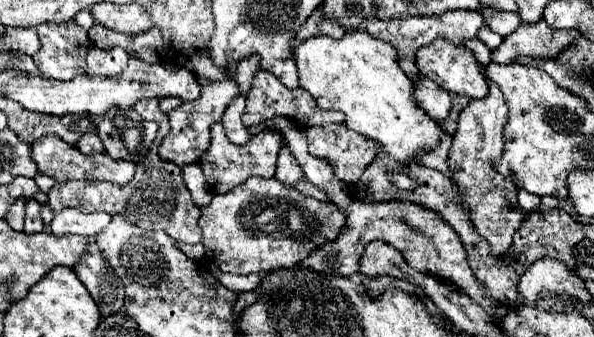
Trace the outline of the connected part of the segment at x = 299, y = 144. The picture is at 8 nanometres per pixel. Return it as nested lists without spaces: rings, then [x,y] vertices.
[[[273,118],[269,122],[262,122],[257,126],[250,127],[249,132],[256,135],[272,127],[279,128],[285,134],[291,152],[297,156],[297,160],[301,162],[301,168],[305,170],[307,180],[311,184],[315,184],[317,188],[321,188],[329,196],[329,200],[339,210],[343,210],[343,214],[347,216],[339,238],[333,240],[333,242],[325,242],[323,246],[313,250],[305,260],[301,260],[297,264],[297,268],[307,268],[307,270],[313,270],[313,272],[319,272],[319,274],[325,274],[325,276],[351,278],[353,274],[359,272],[359,260],[361,260],[361,254],[363,254],[365,246],[371,240],[383,240],[391,246],[395,246],[397,250],[401,250],[411,268],[451,280],[455,286],[465,290],[477,304],[481,304],[485,308],[485,312],[491,316],[491,320],[497,320],[497,314],[501,314],[501,310],[505,310],[505,308],[495,308],[493,302],[483,300],[483,286],[473,278],[473,272],[471,272],[471,268],[465,260],[465,248],[461,246],[461,240],[457,238],[453,228],[437,216],[437,212],[425,210],[425,208],[421,208],[413,202],[403,204],[403,200],[401,200],[401,204],[399,204],[399,200],[397,202],[361,202],[361,200],[353,200],[347,194],[345,184],[337,178],[331,162],[327,162],[323,158],[317,158],[317,156],[307,152],[305,128],[303,126],[297,126],[289,118]]]

